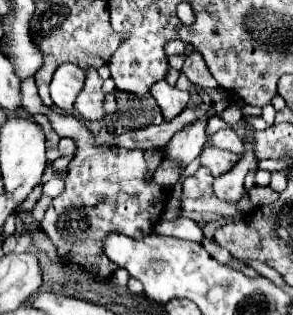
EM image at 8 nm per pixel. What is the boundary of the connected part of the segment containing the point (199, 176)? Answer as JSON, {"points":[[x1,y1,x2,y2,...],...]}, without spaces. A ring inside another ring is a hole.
{"points":[[199,167,195,175,189,177,183,185,183,209,185,211,209,211,209,213,221,213,223,217,231,217,231,205,217,199,213,193,213,175,209,169]]}

